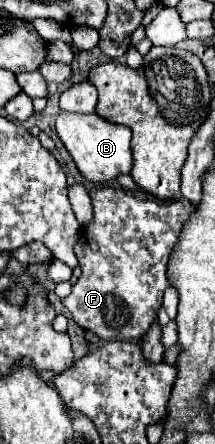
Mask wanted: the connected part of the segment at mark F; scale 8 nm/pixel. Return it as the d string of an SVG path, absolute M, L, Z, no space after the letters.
M92 187L90 197L94 221L84 229L84 237L76 245L82 277L72 285L72 293L62 299L62 305L82 329L100 339L134 341L156 321L162 293L170 285L166 279L170 251L196 207L188 199L170 205L138 201L124 189L114 187Z

